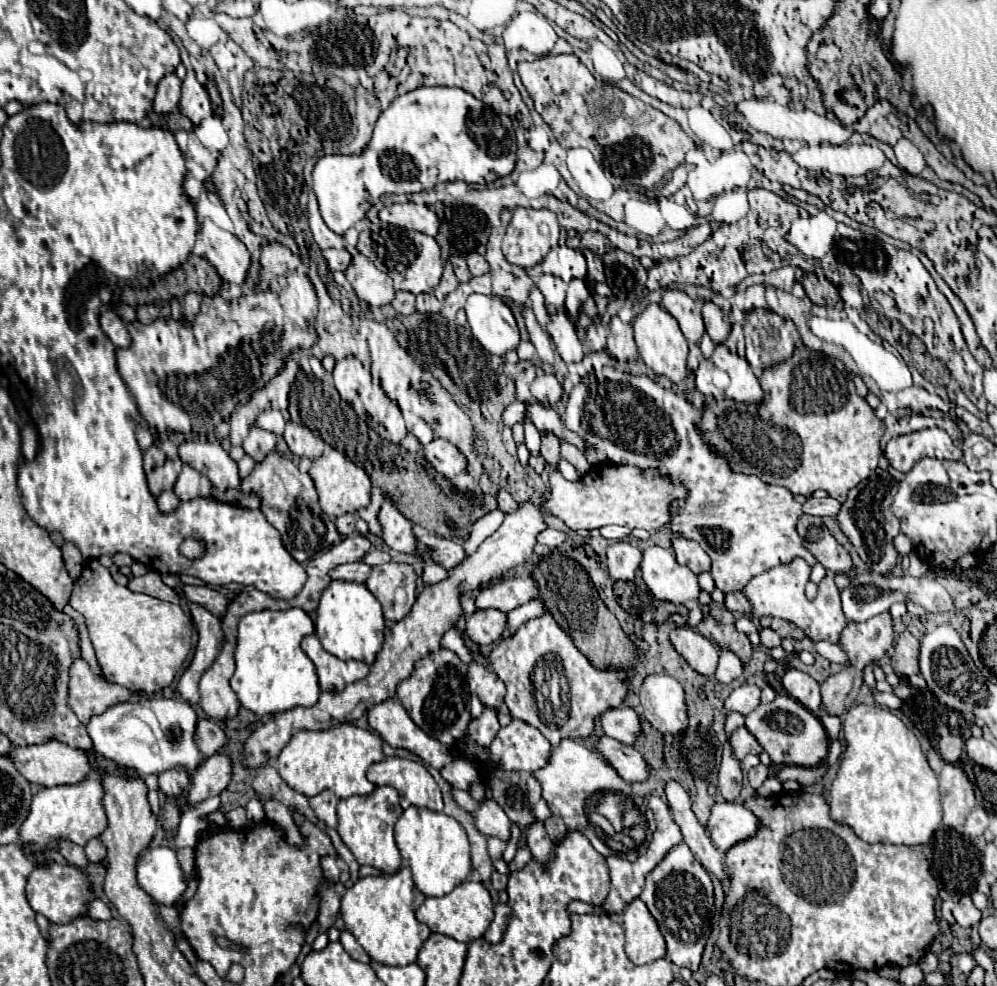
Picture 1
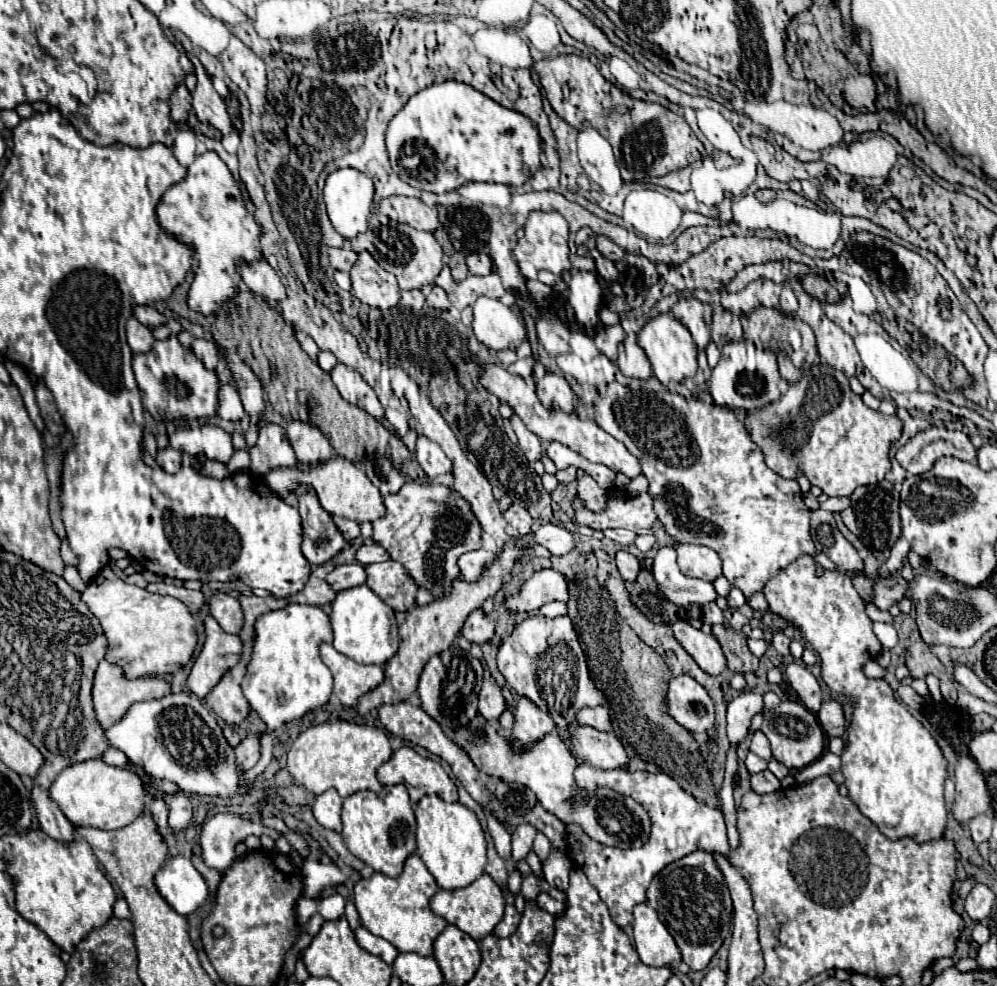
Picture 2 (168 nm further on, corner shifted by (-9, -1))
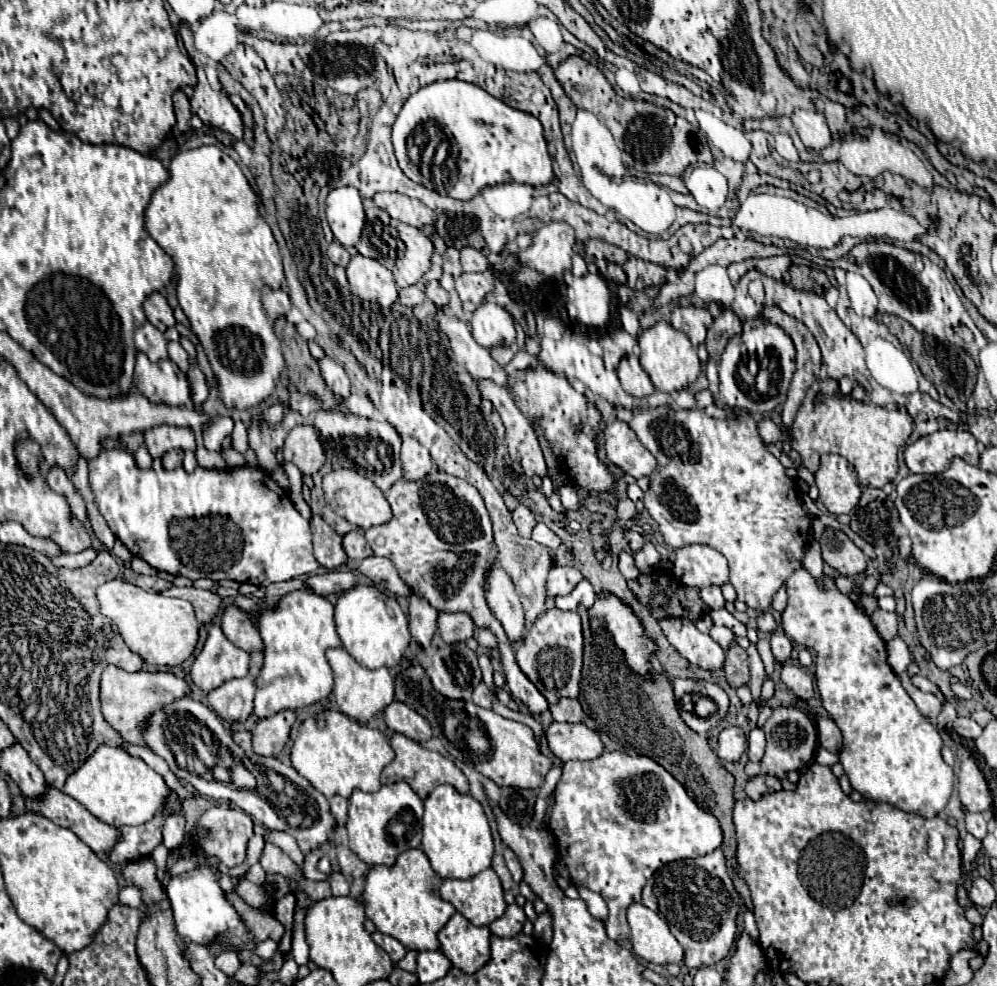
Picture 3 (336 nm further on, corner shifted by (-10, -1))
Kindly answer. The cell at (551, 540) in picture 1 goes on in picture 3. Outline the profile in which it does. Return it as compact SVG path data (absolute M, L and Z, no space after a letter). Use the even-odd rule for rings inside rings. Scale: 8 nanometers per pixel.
M539 522L539 524L533 528L531 538L533 538L535 542L539 542L539 544L547 546L547 548L553 548L553 550L557 550L557 546L561 544L559 536L557 536L555 532L551 532L551 530L549 530L549 528L547 528L543 522Z

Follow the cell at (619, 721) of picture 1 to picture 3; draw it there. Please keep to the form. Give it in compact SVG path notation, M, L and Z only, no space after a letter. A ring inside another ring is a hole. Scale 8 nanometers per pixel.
M559 698L557 704L549 706L549 710L557 722L581 722L585 718L585 712L579 700L573 700L573 698Z

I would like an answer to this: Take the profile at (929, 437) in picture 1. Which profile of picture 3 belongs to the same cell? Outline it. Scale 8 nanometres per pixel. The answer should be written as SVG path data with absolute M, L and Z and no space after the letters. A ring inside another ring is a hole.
M939 430L905 448L905 462L915 474L943 472L951 466L953 458L963 458L973 466L979 464L979 450L973 434L963 430Z

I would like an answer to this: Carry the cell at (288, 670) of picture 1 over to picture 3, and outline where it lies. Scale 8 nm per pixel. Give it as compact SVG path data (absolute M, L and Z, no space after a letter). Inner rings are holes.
M295 590L279 598L275 608L261 612L257 628L265 642L265 666L257 678L253 714L263 720L279 710L299 710L321 698L327 698L333 688L331 666L325 658L327 648L341 646L335 630L333 604L315 592Z

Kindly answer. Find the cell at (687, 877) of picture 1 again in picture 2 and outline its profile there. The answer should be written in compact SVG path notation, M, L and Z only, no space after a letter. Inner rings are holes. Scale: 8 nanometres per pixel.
M696 850L668 864L654 876L648 888L648 900L676 940L682 960L692 970L704 970L722 946L722 940L730 930L732 916L730 892L726 890L726 882L722 882L722 874L718 874L718 866L714 866L714 858L704 850Z

